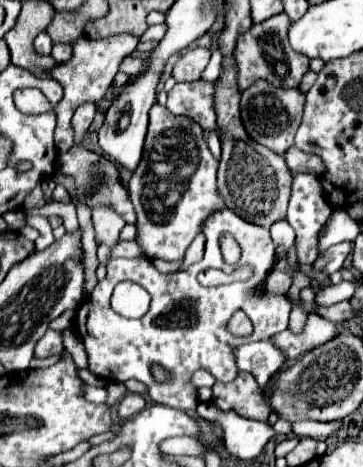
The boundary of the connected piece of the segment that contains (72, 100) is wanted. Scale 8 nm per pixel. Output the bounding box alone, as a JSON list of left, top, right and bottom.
[52,33,138,153]

